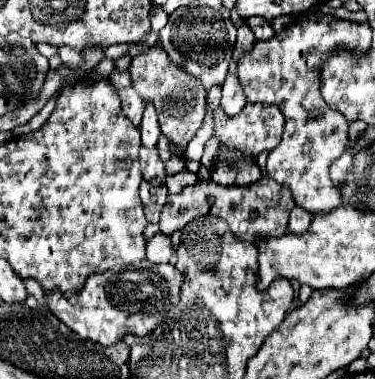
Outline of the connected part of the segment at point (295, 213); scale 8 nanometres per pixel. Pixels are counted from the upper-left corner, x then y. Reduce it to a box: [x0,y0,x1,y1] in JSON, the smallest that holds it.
[288,206,312,234]

